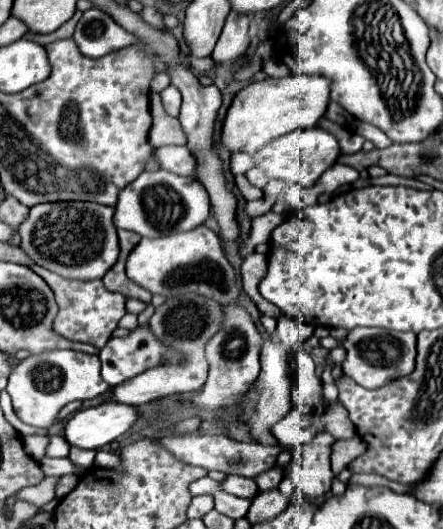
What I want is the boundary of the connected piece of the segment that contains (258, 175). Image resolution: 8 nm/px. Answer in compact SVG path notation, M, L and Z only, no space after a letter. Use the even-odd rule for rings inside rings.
M255 167L255 169L249 169L249 171L245 173L245 177L249 179L251 185L255 185L255 187L259 187L259 189L263 189L263 187L267 185L267 181L269 181L269 179L265 177L265 173L261 173L261 169L257 169L257 167Z

